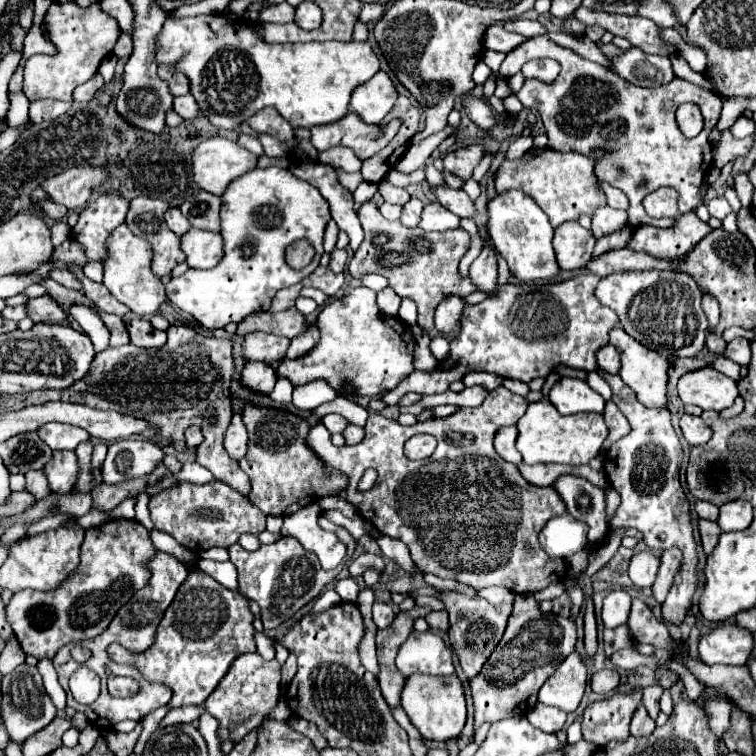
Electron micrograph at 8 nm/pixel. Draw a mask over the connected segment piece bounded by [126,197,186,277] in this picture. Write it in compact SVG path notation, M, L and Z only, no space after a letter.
M136 197L130 201L130 211L126 215L126 225L130 231L150 241L154 249L152 271L160 277L172 273L172 269L186 259L180 249L180 237L166 227L164 213L168 209L170 205L162 199Z

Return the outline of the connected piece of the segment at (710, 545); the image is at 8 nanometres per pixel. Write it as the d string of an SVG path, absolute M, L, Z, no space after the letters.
M700 519L700 537L702 537L702 545L706 555L710 555L714 551L714 547L718 545L718 537L720 537L722 529L718 527L716 521L704 521Z

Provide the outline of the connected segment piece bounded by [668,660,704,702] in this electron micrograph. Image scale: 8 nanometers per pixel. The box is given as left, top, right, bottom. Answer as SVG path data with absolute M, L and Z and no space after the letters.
M670 660L668 661L668 669L680 675L685 686L685 692L691 701L696 702L703 695L703 684L685 666L675 660Z

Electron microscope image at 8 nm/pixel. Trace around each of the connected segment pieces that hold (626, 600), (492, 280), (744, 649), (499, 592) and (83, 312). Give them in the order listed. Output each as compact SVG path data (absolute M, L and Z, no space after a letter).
M618 589L612 591L604 597L604 607L602 607L602 623L604 627L618 627L624 625L628 621L628 613L630 613L630 605L632 605L632 597Z
M480 225L478 227L480 239L484 243L480 255L474 259L470 265L470 279L480 291L490 291L496 287L496 277L498 277L498 251L492 245L492 239L488 235L488 227Z
M720 625L700 639L698 653L706 665L746 665L752 645L750 631L738 625Z
M486 587L486 589L476 589L476 595L488 599L488 601L494 603L494 605L512 603L512 601L514 601L514 593L512 593L510 589L506 589L506 587Z
M76 303L74 307L70 307L68 311L84 329L84 333L90 337L96 353L104 351L108 347L108 339L110 339L110 331L108 327L102 323L102 319L98 317L96 311L90 311L90 307L86 307L84 303Z

